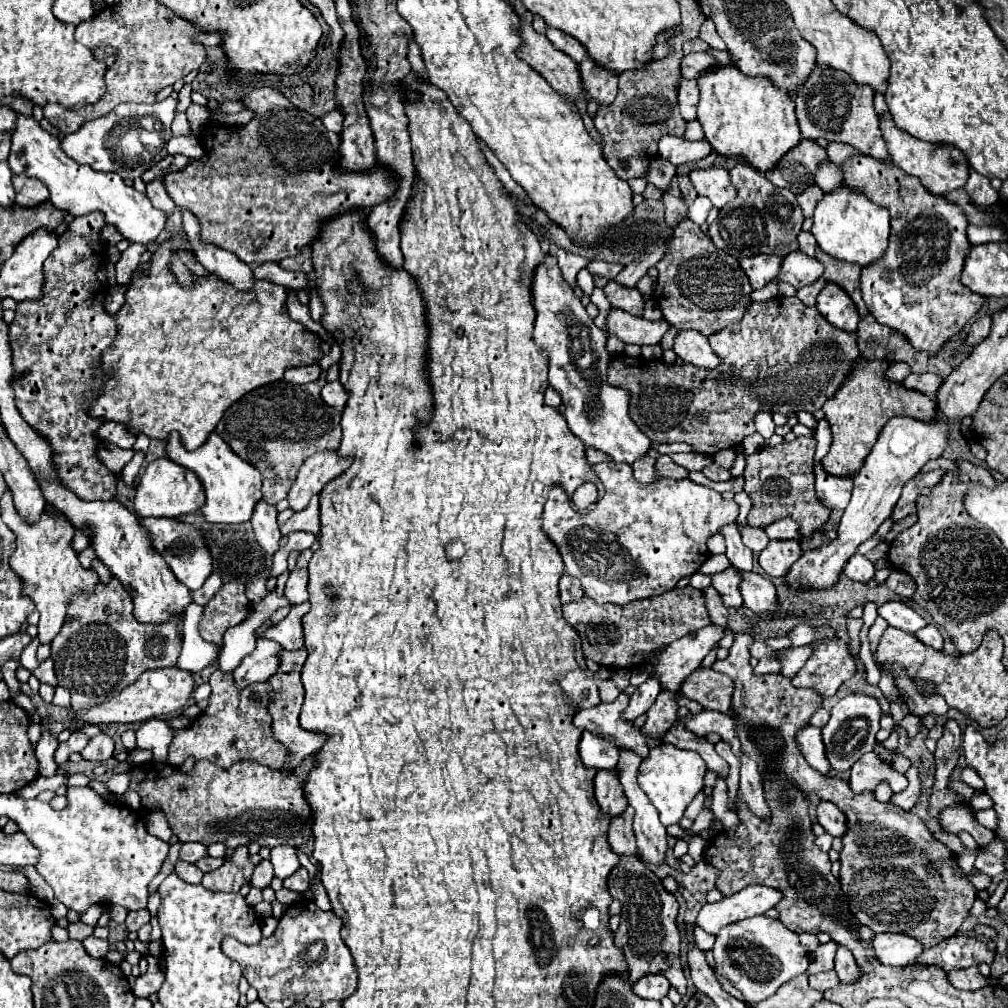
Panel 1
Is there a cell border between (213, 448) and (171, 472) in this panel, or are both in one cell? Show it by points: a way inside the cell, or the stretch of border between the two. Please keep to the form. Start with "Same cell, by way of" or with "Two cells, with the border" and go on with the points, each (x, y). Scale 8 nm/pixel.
Two cells, with the border (166, 456), (174, 463), (190, 468), (195, 473), (195, 476), (200, 478), (206, 500), (199, 511)

